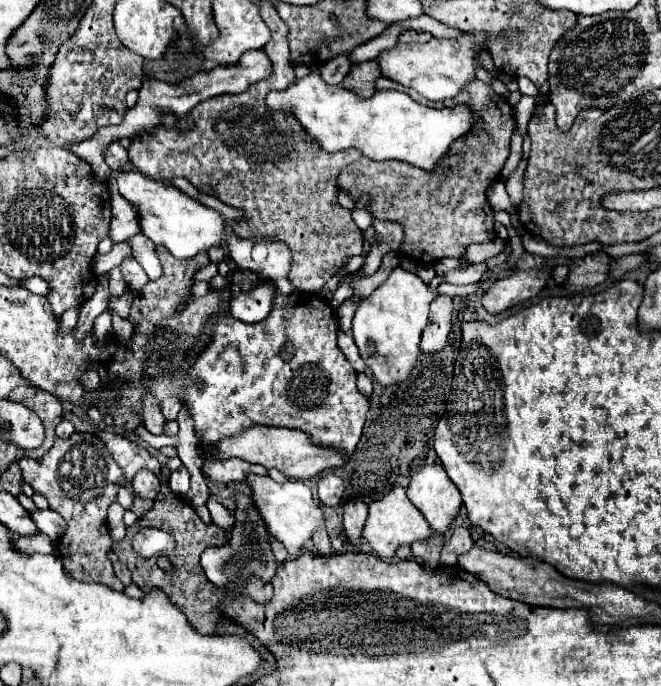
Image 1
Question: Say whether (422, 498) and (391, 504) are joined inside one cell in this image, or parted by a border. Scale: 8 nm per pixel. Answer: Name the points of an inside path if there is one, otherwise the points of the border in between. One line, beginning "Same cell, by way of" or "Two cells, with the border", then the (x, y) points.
Two cells, with the border (405, 486), (409, 500), (411, 500), (411, 502), (426, 516), (427, 522), (434, 528), (434, 533)

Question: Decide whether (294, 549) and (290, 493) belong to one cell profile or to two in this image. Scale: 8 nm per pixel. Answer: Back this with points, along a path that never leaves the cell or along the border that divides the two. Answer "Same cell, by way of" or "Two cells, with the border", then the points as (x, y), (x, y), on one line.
Same cell, by way of (293, 521)

